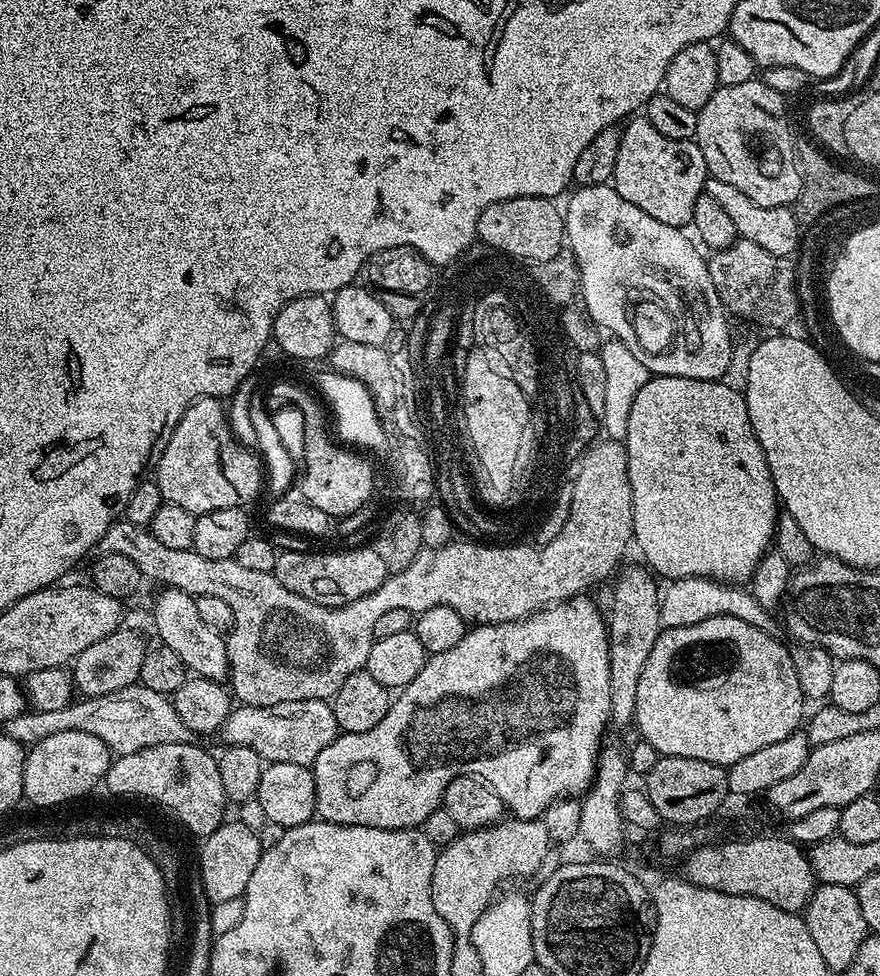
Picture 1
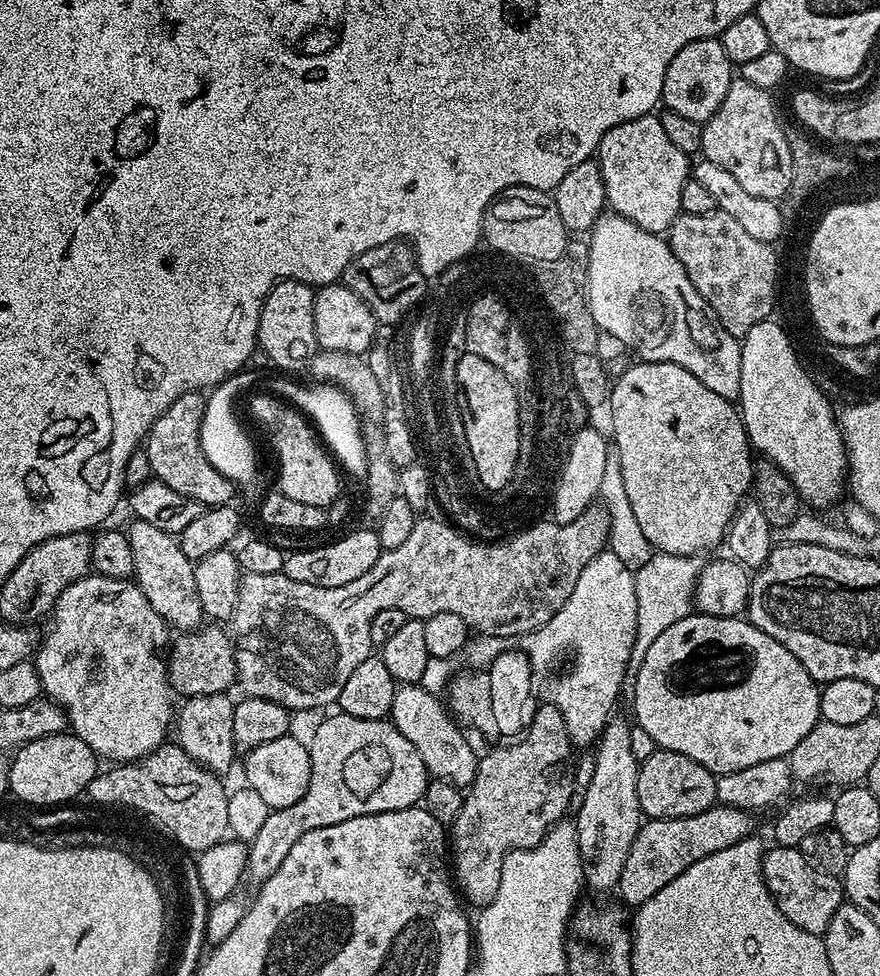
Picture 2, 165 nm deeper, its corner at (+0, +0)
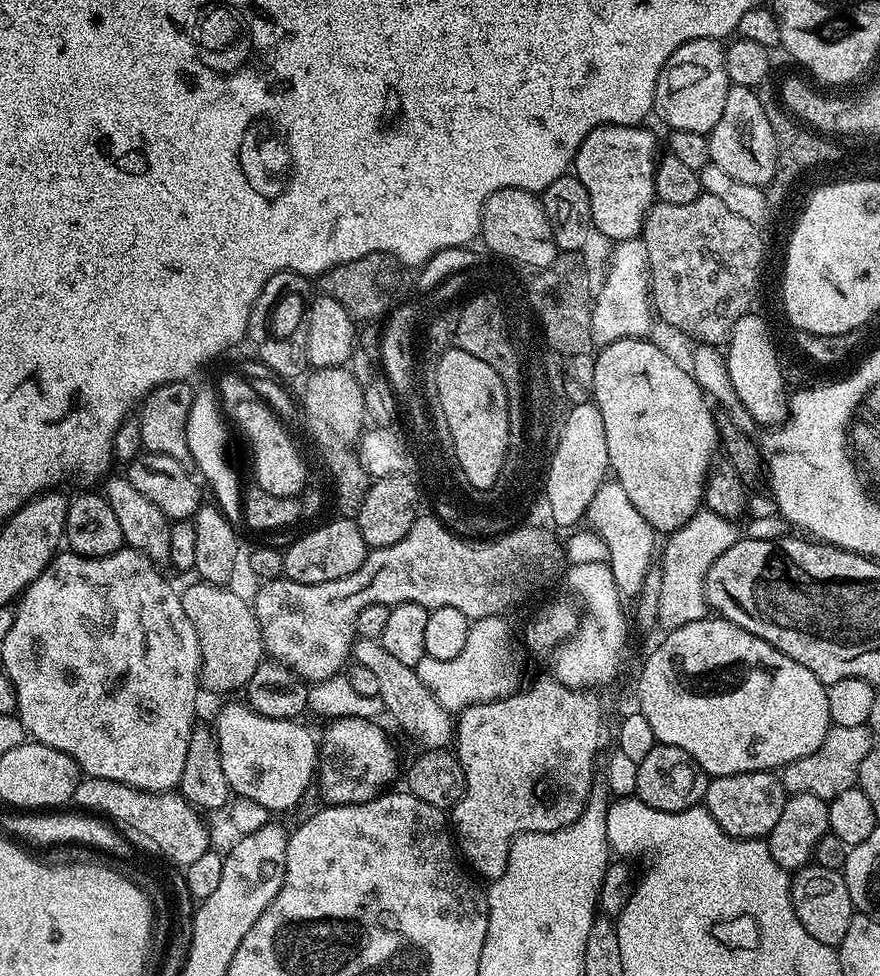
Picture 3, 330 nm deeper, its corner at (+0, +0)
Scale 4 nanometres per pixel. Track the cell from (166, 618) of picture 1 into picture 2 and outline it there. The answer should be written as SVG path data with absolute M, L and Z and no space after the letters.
M133 519L131 523L132 525L126 528L126 535L130 542L130 550L134 550L134 558L136 559L134 580L135 583L139 584L142 594L146 594L146 602L150 602L150 606L154 606L154 610L164 619L164 623L173 629L199 629L205 619L205 614L202 610L202 602L198 602L198 582L194 582L194 561L186 558L186 554L182 554L180 541L177 537L158 530L158 526L150 526L150 522Z

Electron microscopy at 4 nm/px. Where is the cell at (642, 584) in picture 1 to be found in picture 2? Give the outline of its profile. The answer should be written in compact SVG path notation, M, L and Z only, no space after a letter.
M619 716L612 717L608 721L608 725L603 728L603 734L600 735L594 748L594 772L590 784L586 789L583 789L582 806L579 808L577 816L574 816L579 852L585 863L585 881L588 886L591 885L598 890L617 887L630 847L634 844L634 838L637 837L638 830L644 823L644 815L641 804L638 802L637 792L639 760L634 758L634 754L631 753L630 734L632 729L631 723L628 724Z

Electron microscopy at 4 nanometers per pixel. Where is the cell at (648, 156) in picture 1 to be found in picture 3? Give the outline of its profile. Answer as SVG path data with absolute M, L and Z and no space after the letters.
M603 124L595 128L576 152L574 174L590 194L592 226L611 242L635 240L644 227L644 216L656 200L656 140L644 126Z

